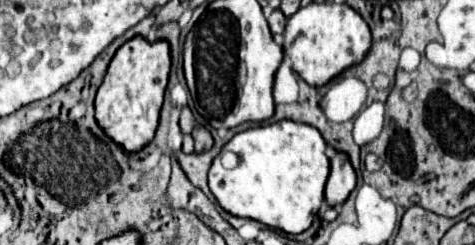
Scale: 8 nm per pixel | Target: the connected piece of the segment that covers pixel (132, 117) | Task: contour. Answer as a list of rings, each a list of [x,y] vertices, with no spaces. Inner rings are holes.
[[[137,36],[115,52],[95,96],[95,118],[99,128],[125,152],[139,152],[139,148],[145,148],[153,140],[159,124],[163,92],[167,88],[169,66],[169,44],[165,40],[149,44],[145,38]]]

